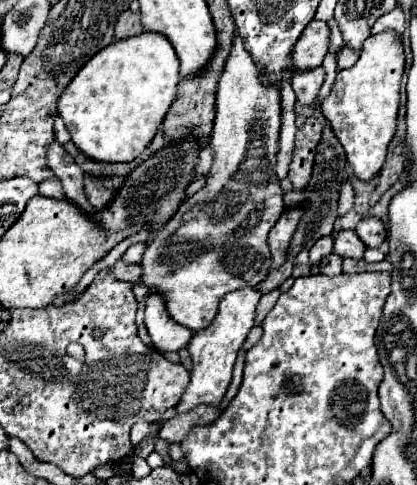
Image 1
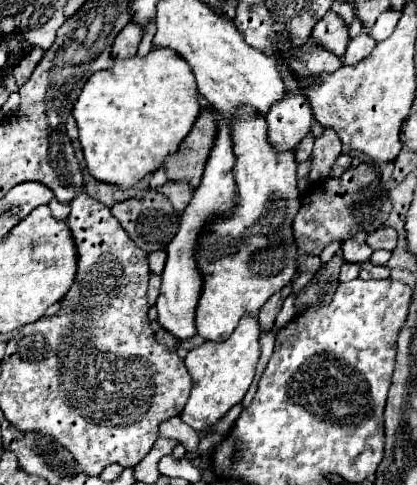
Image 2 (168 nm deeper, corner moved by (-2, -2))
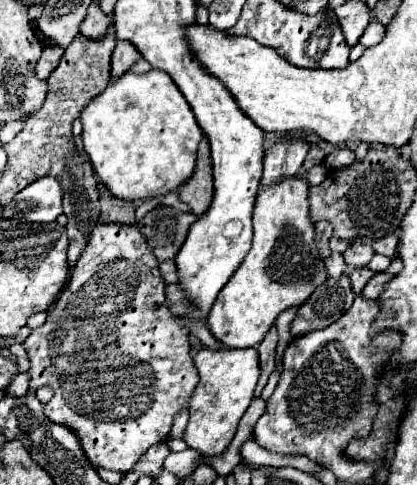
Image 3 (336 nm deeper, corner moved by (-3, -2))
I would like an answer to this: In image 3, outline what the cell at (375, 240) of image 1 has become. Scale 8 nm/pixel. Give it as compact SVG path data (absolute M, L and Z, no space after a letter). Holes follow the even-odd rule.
M384 236L380 240L374 240L374 252L384 254L388 258L392 258L396 254L396 246L398 246L398 240L394 236Z

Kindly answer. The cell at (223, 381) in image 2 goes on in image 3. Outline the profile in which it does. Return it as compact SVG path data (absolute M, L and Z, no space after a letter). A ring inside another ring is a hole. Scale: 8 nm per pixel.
M202 348L194 356L196 370L200 374L200 382L190 400L190 422L184 432L184 440L190 448L200 450L206 458L214 458L224 452L224 448L234 438L238 420L246 412L248 404L254 398L254 388L258 384L260 366L258 366L258 352L256 348L242 348L242 350L210 350Z

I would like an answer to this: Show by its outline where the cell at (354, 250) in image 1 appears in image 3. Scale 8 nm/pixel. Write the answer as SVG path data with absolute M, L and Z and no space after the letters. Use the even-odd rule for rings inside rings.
M356 238L352 242L352 246L344 252L344 258L346 258L346 264L352 266L352 268L362 268L366 266L374 256L374 250L372 250L372 240L370 238Z

